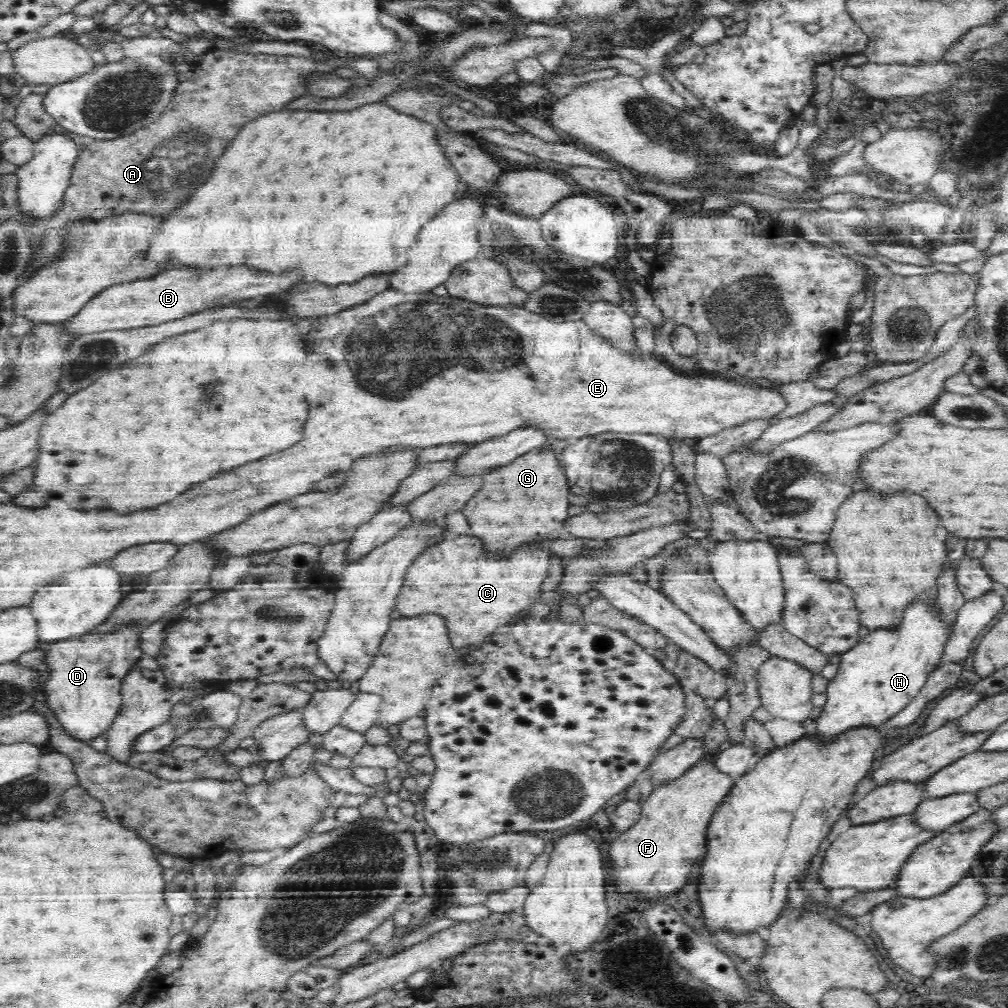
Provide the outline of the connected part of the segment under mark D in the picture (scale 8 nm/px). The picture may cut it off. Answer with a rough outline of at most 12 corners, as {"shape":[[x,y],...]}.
{"shape":[[139,630],[39,646],[45,694],[72,740],[106,736]]}

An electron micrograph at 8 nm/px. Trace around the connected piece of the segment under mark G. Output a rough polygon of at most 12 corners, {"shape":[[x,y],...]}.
{"shape":[[552,452],[492,469],[460,511],[486,556],[564,540]]}

